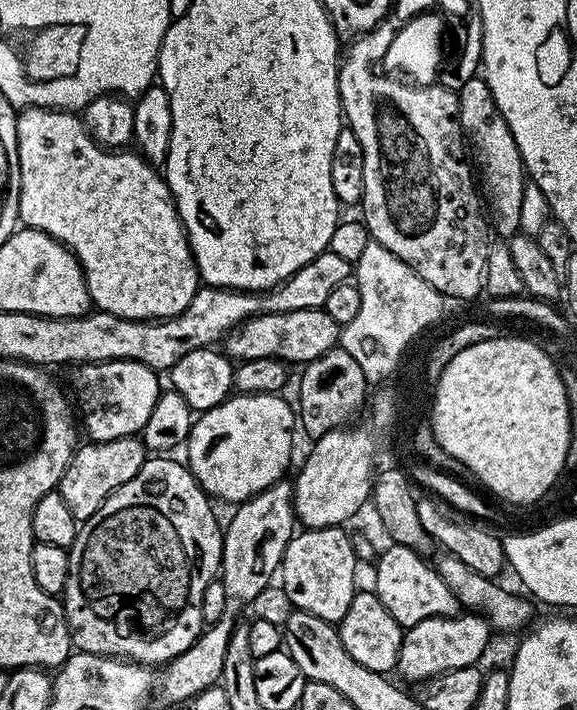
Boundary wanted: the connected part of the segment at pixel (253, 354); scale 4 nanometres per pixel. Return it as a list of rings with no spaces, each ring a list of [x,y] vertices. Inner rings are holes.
[[[323,308],[290,310],[289,312],[263,312],[244,321],[225,335],[222,351],[236,362],[245,360],[282,360],[289,365],[303,366],[314,358],[322,358],[326,350],[340,343],[341,325],[330,318]]]

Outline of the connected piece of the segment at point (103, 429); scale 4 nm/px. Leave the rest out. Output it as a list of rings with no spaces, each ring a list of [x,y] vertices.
[[[103,360],[73,367],[71,372],[72,384],[76,387],[74,404],[78,409],[78,420],[82,428],[84,423],[89,441],[117,440],[143,433],[162,391],[156,377],[159,376],[157,369],[137,360]]]

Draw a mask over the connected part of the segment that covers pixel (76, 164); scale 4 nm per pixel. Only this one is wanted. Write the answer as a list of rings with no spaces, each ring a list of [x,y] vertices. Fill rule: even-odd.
[[[42,108],[23,109],[16,117],[16,133],[18,134],[18,166],[20,167],[20,219],[25,228],[40,228],[47,236],[59,240],[76,256],[82,266],[88,299],[99,311],[109,312],[118,318],[127,320],[169,320],[171,316],[180,316],[190,306],[194,294],[201,288],[200,271],[196,269],[196,260],[192,257],[192,248],[188,245],[188,236],[184,233],[184,224],[176,213],[176,205],[172,203],[172,191],[168,189],[167,180],[153,165],[149,164],[139,151],[109,150],[100,147],[89,136],[83,119],[76,112],[45,110]]]

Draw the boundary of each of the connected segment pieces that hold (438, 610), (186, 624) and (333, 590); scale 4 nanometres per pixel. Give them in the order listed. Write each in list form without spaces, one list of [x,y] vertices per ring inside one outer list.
[[[389,543],[387,547],[376,564],[374,591],[382,606],[390,610],[390,618],[394,618],[394,622],[407,630],[426,618],[457,615],[458,605],[454,594],[450,594],[450,586],[442,582],[435,567],[431,563],[427,564],[424,561],[427,559],[421,553],[401,544]]]
[[[172,458],[145,459],[142,470],[138,470],[138,474],[130,478],[130,482],[118,486],[118,490],[114,490],[110,498],[106,498],[106,502],[102,502],[102,506],[98,506],[98,510],[94,510],[94,514],[90,514],[90,518],[76,529],[76,541],[68,549],[70,570],[62,593],[64,617],[68,620],[68,632],[72,636],[72,647],[75,651],[115,656],[145,666],[164,666],[176,656],[181,656],[206,627],[202,614],[202,594],[206,594],[206,586],[210,586],[210,582],[217,579],[220,572],[220,559],[224,549],[222,524],[221,521],[220,524],[216,521],[216,512],[212,509],[213,501],[194,479],[187,463],[180,461],[179,464],[176,460],[168,459]]]
[[[343,527],[300,530],[284,551],[279,583],[286,590],[293,609],[309,612],[326,622],[336,624],[350,610],[350,602],[358,591],[356,585],[356,546]]]

